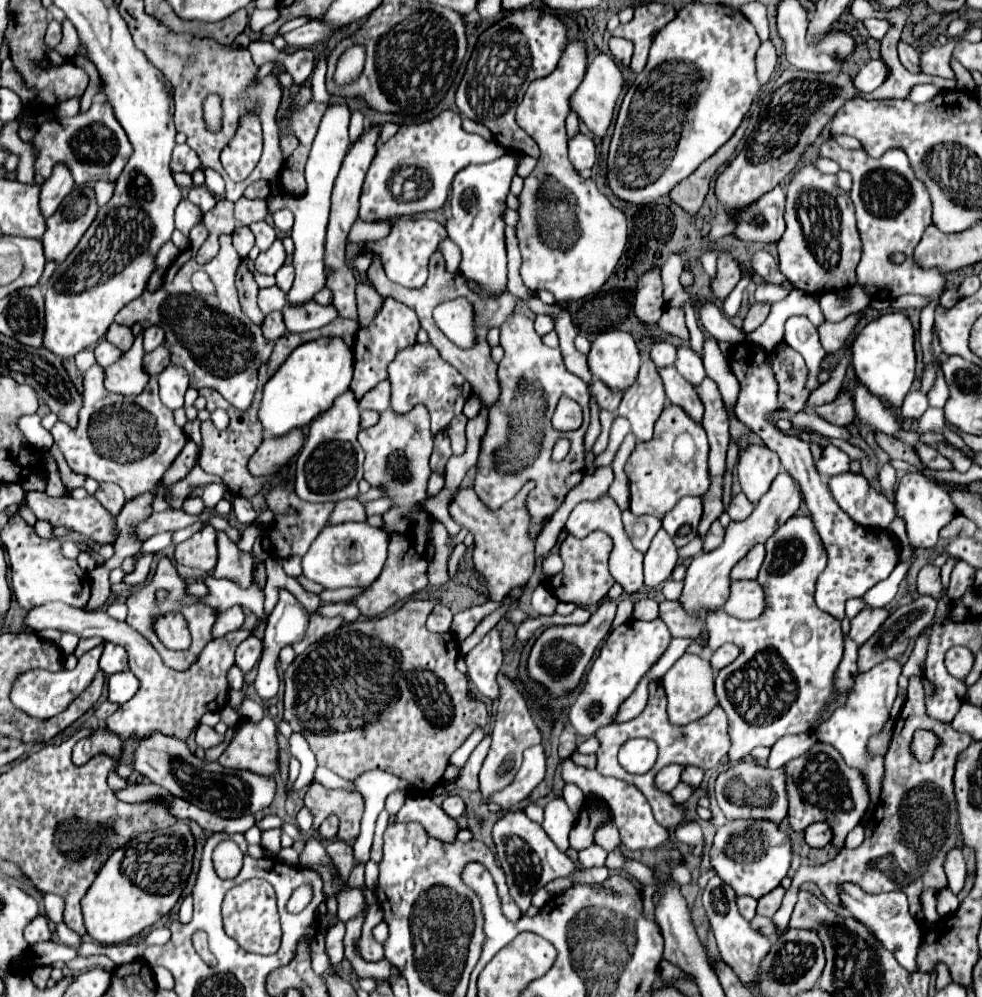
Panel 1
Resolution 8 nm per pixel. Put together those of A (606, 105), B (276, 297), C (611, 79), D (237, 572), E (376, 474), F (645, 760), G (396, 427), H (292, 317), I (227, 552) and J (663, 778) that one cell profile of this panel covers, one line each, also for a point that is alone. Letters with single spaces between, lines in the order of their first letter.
A C
B
D I
E G
F
H
J

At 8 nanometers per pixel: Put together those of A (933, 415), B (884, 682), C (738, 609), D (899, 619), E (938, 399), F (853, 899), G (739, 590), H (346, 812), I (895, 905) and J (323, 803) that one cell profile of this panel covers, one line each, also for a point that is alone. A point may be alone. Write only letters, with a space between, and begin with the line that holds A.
A
B
C G
D
E
F I
H J

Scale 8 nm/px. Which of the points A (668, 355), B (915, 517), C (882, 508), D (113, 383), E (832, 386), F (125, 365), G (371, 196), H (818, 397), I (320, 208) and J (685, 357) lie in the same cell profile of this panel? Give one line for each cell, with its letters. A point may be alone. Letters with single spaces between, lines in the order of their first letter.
A
B
C
D F
E H
G
I
J

